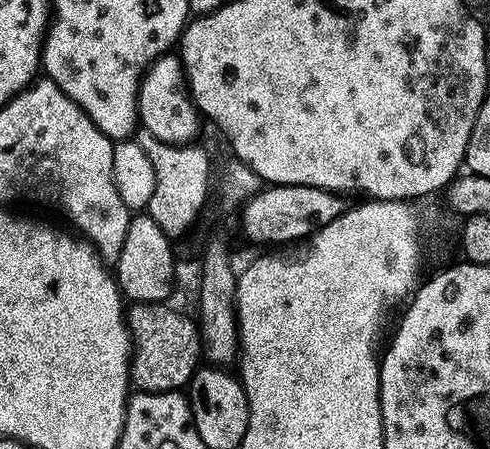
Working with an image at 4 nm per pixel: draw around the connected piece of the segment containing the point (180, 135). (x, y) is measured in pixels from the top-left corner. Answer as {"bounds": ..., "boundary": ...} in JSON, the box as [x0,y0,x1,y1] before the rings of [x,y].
{"bounds":[138,52,200,146],"boundary":[[[167,52],[151,63],[139,81],[138,121],[150,138],[172,146],[184,146],[195,141],[198,134],[200,111],[190,97],[186,70],[177,53]]]}

